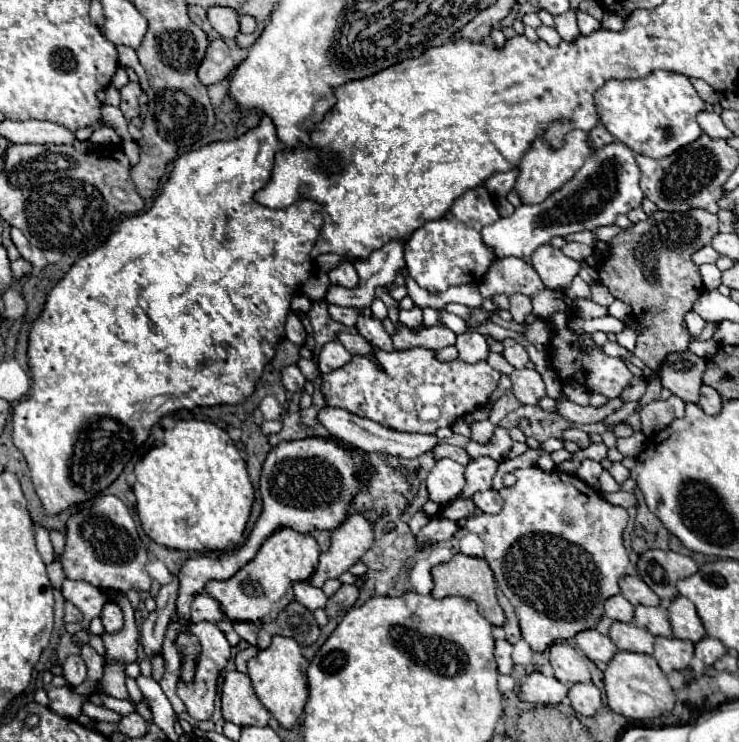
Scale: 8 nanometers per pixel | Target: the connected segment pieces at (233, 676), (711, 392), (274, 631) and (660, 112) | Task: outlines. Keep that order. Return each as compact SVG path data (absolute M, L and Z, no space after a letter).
M231 670L223 684L223 718L237 726L267 726L271 714L257 700L251 678L243 672Z
M703 386L701 388L701 400L699 400L699 406L703 408L705 414L719 414L721 408L723 408L723 400L719 396L719 392L711 386Z
M293 600L279 612L279 616L273 622L261 626L257 646L265 650L271 644L273 636L291 636L299 644L309 646L317 640L319 626L313 620L313 612L307 610L303 604L299 604L297 600Z
M657 70L637 80L607 80L595 92L595 106L601 124L627 148L649 158L665 158L677 148L695 142L703 130L695 116L705 110L705 102L699 98L691 82L677 72Z

